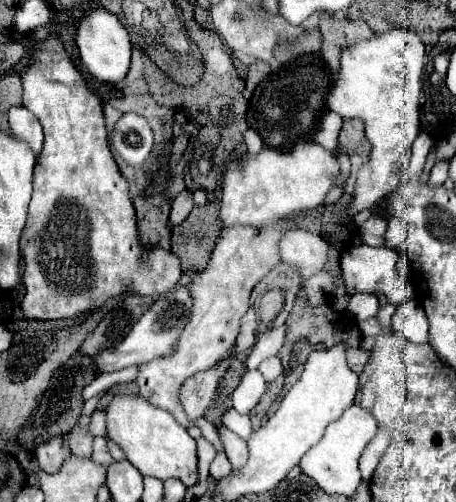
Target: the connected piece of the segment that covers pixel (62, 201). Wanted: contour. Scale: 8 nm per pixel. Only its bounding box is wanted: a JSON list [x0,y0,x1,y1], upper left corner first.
[21,38,181,320]

